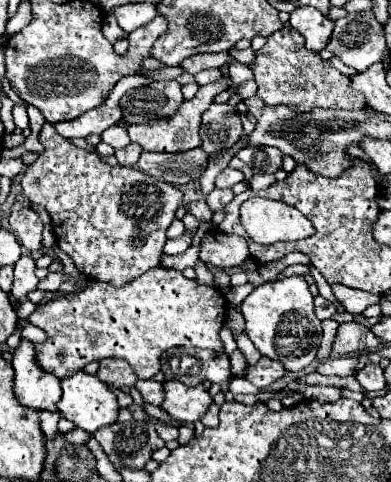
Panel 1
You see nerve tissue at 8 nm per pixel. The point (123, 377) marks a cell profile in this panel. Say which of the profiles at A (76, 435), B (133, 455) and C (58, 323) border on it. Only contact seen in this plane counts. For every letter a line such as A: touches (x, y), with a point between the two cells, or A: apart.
A: apart
B: apart
C: touches (125, 361)

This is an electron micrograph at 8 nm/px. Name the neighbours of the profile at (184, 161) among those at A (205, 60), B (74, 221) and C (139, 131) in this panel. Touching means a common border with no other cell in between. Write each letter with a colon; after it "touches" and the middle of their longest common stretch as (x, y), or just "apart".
A: apart
B: touches (156, 177)
C: touches (171, 152)

